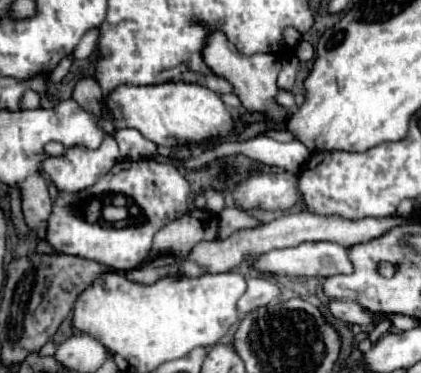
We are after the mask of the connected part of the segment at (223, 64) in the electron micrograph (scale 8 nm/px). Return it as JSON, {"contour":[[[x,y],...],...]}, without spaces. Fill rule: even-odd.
{"contour":[[[214,30],[214,34],[210,34],[210,38],[206,38],[206,46],[202,50],[202,56],[204,56],[206,66],[210,66],[210,70],[216,76],[228,80],[234,86],[234,94],[240,98],[240,102],[246,110],[264,112],[272,120],[284,118],[282,106],[278,106],[274,102],[274,96],[278,92],[276,76],[278,76],[278,70],[282,68],[280,56],[276,56],[276,54],[252,54],[250,58],[246,58],[246,54],[238,54],[238,48],[226,38],[226,34],[222,34],[222,30]]]}

